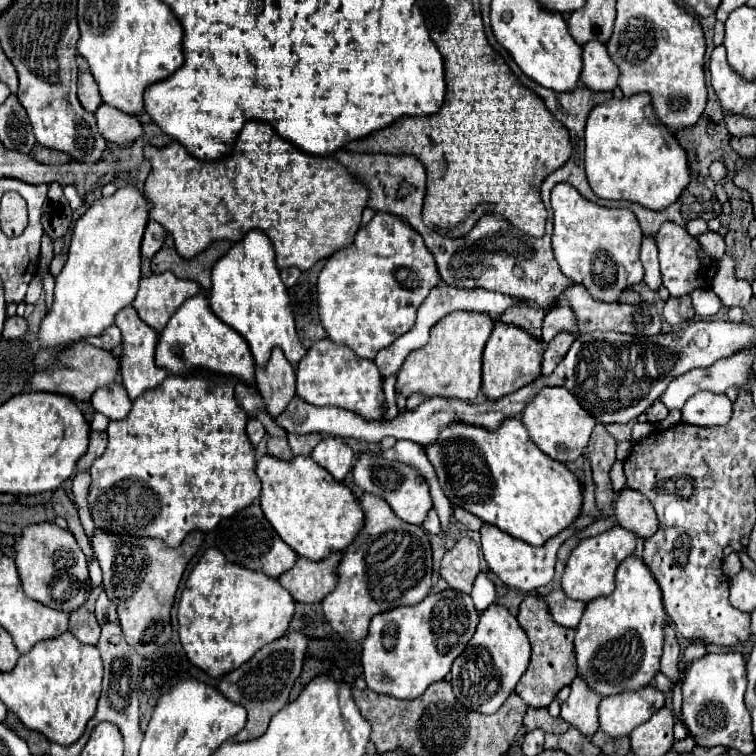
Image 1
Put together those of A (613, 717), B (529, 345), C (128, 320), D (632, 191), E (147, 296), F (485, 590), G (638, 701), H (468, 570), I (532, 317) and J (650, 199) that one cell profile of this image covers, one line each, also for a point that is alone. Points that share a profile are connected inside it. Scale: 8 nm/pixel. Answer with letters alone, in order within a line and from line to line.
A G
B
C
D J
E
F
H
I

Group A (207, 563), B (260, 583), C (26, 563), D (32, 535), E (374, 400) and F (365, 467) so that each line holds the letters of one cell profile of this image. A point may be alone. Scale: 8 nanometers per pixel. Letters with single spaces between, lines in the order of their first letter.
A B
C D
E
F

